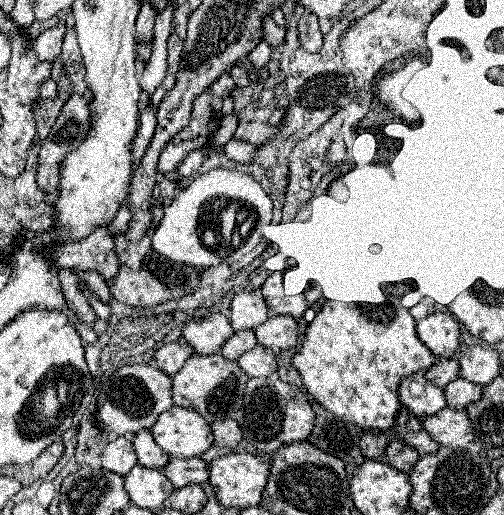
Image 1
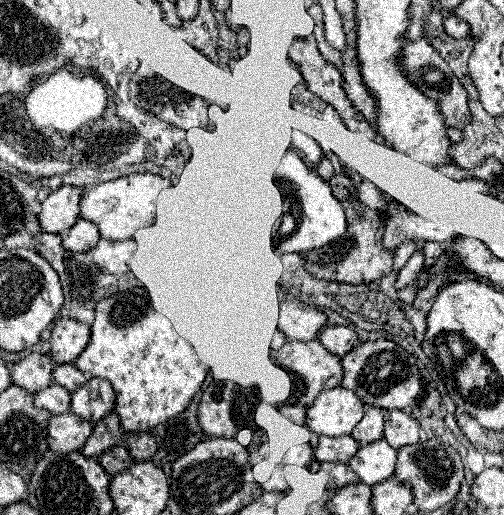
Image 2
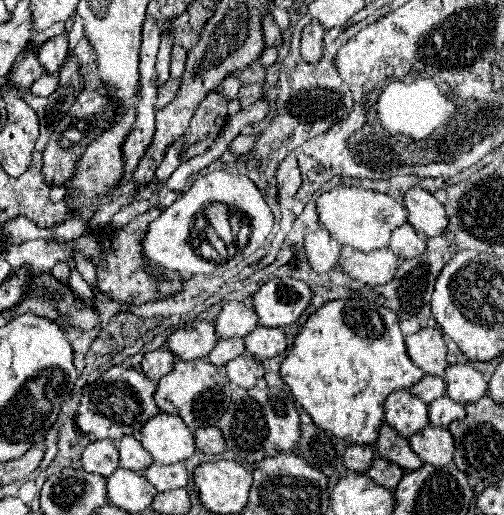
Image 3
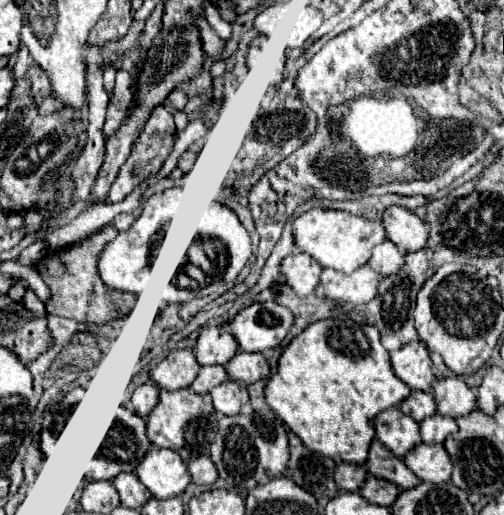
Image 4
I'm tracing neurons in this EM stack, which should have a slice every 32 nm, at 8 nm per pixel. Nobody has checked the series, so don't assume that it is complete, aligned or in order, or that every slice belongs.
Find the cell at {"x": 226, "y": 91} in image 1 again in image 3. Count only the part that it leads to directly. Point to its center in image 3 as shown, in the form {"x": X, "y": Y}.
{"x": 229, "y": 88}

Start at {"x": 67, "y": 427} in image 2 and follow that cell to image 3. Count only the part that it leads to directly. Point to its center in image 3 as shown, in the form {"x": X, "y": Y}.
{"x": 434, "y": 445}

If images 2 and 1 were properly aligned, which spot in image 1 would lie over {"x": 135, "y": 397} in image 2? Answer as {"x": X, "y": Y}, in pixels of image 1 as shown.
{"x": 374, "y": 395}

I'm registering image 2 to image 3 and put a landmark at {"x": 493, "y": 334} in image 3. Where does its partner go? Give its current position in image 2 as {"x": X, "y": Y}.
{"x": 3, "y": 325}

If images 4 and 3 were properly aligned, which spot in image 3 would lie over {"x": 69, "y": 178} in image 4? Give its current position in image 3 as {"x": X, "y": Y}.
{"x": 115, "y": 152}

